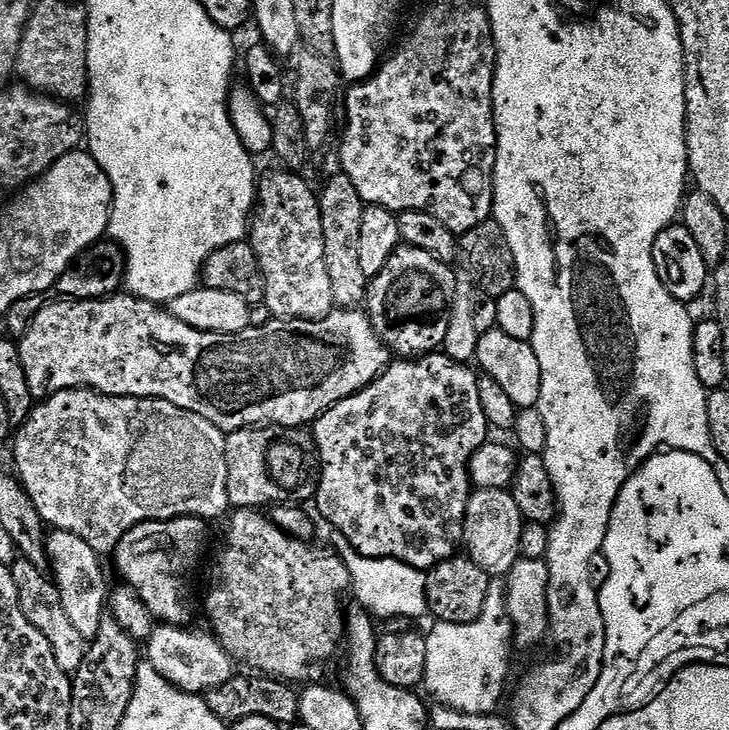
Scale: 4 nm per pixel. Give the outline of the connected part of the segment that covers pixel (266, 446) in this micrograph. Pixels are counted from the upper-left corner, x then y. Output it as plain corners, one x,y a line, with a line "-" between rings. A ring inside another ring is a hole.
270,424
267,426
257,426
255,428
240,428
236,432
229,432
227,433
227,440
226,444
226,465
227,465
227,489
229,491
229,502
233,509
237,508
255,508
257,510
264,510
267,509
269,506
300,506
303,505
305,502
303,500
311,501
316,494
316,487
320,485
320,455
318,454
318,450
316,449
316,440
312,437
311,431
307,427
301,426
299,428
284,428
280,424

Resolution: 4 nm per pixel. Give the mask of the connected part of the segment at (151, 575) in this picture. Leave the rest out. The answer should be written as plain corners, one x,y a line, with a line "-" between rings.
182,516
176,517
173,520
168,521
144,521
141,524
136,524
125,534
120,541
116,543
116,550
114,553
114,559
116,559
116,568
120,571
119,579
123,583
128,584
140,595
140,603
144,608
148,607
154,615
157,616
157,621
163,622
165,624
174,624
177,626
184,626
189,623
188,621
188,596
184,593
184,583
188,580
188,571
195,566
200,560
200,551
204,548
204,526
206,526
205,521
196,516

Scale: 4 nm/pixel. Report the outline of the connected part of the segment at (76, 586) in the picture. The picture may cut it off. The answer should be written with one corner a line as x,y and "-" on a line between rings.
60,529
51,531
46,537
49,569
62,598
62,606
74,625
74,630
86,641
93,641
98,634
101,620
106,614
110,593
110,584
102,572
100,554
94,551
88,542
76,534

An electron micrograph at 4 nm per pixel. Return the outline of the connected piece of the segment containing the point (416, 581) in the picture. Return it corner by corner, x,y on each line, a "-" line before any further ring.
333,531
331,535
331,547
337,556
342,557
352,575
354,596
356,592
357,598
369,608
365,609
373,617
396,620
399,616
420,616
428,612
428,577
421,569
406,566
406,562
363,556
350,546
350,538
346,538
346,534

